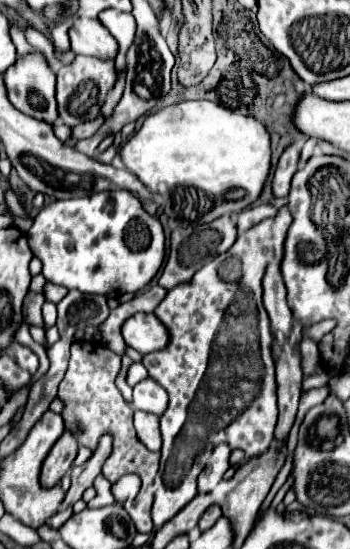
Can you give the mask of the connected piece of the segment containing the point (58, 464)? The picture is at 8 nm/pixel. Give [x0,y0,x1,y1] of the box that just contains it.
[40,431,78,487]

